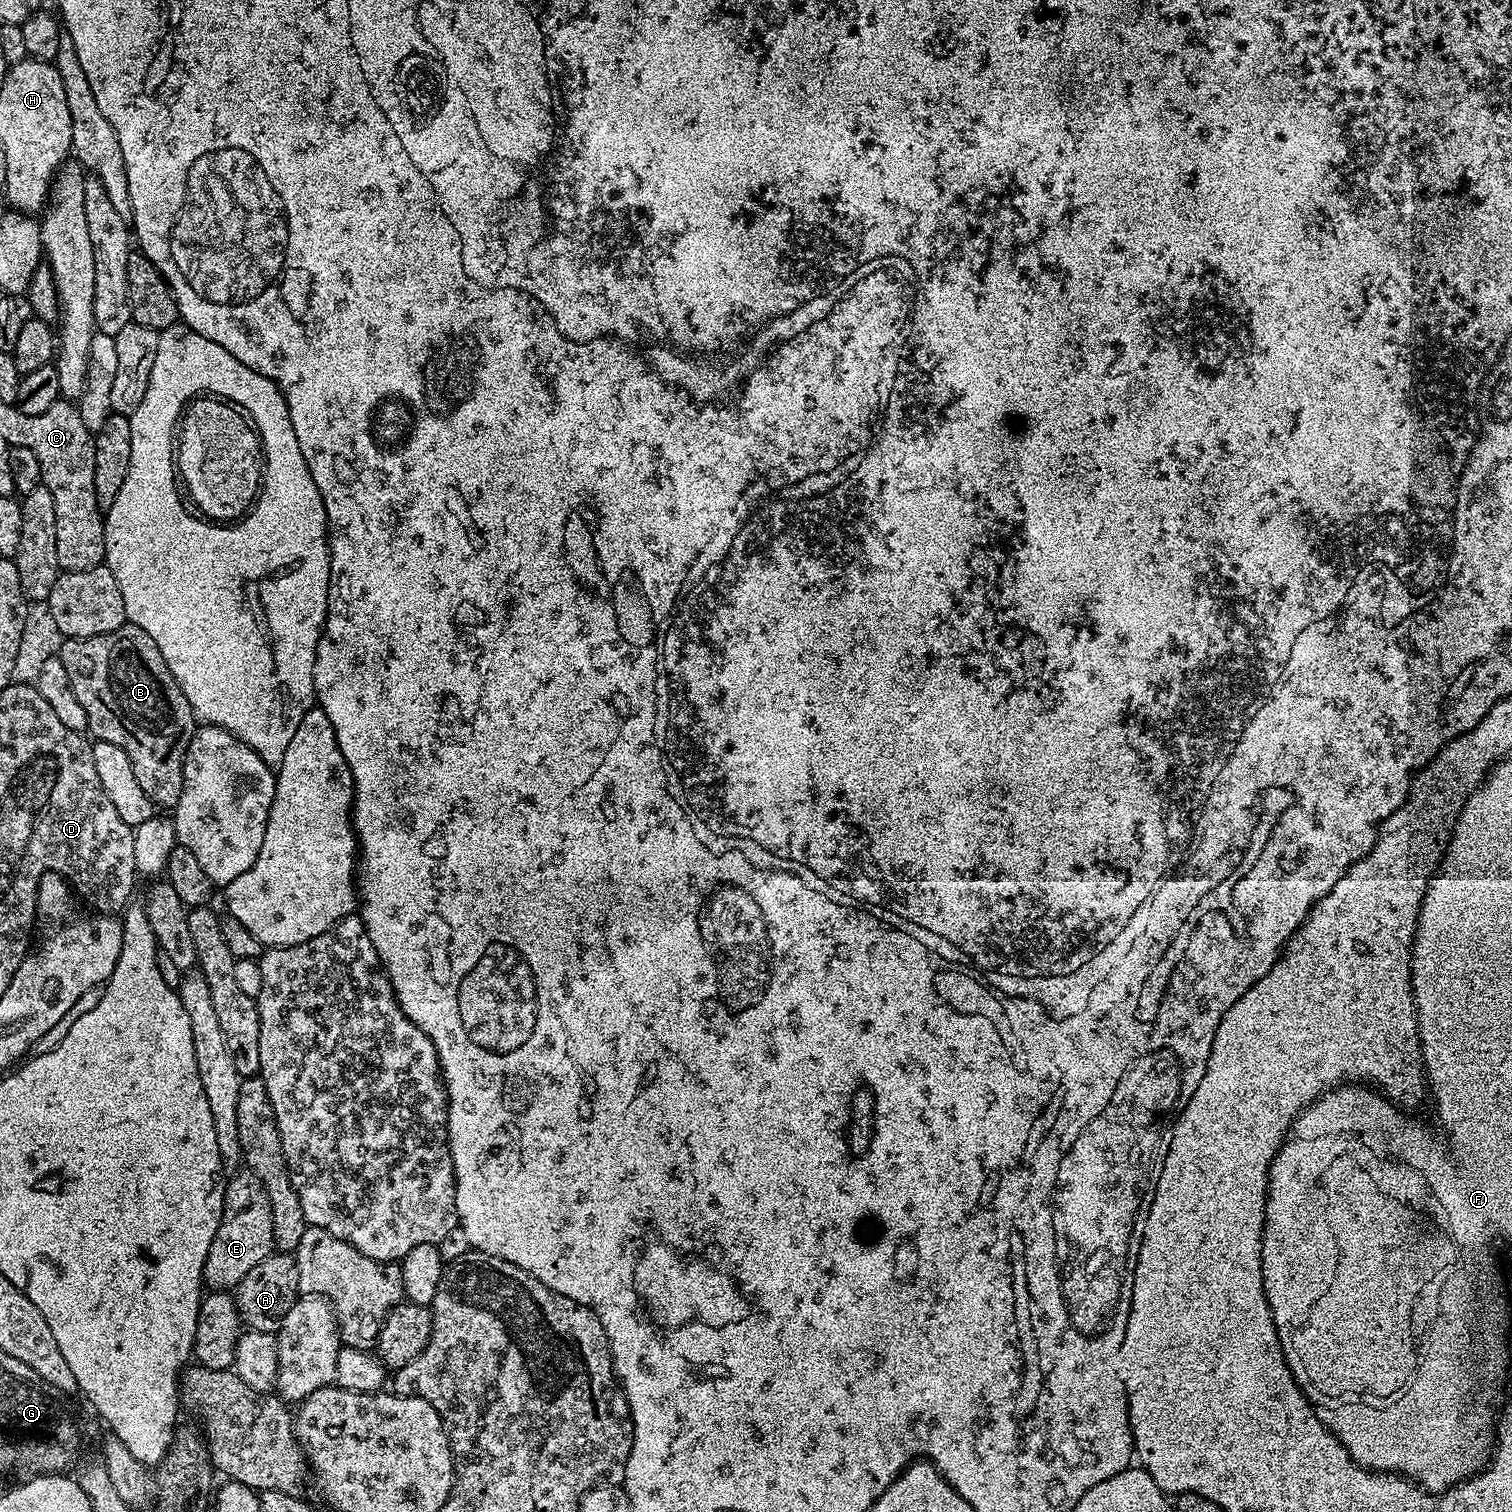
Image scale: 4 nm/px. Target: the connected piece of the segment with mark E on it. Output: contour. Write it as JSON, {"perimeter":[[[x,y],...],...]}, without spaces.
{"perimeter":[[[251,1170],[237,1171],[236,1177],[229,1179],[224,1185],[224,1213],[218,1226],[218,1234],[214,1234],[214,1242],[210,1242],[210,1254],[206,1254],[204,1263],[204,1283],[212,1290],[232,1290],[236,1285],[274,1251],[274,1218],[270,1212],[270,1198],[266,1194],[266,1186]]]}

